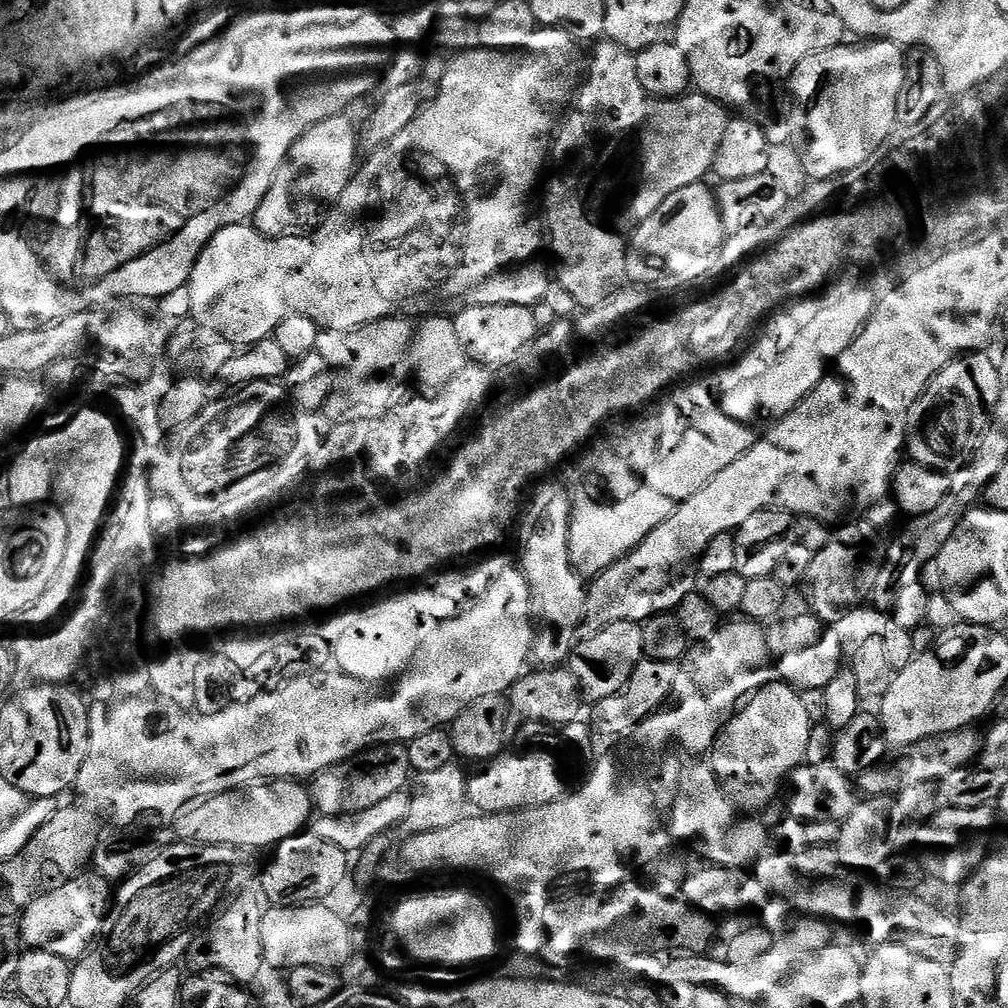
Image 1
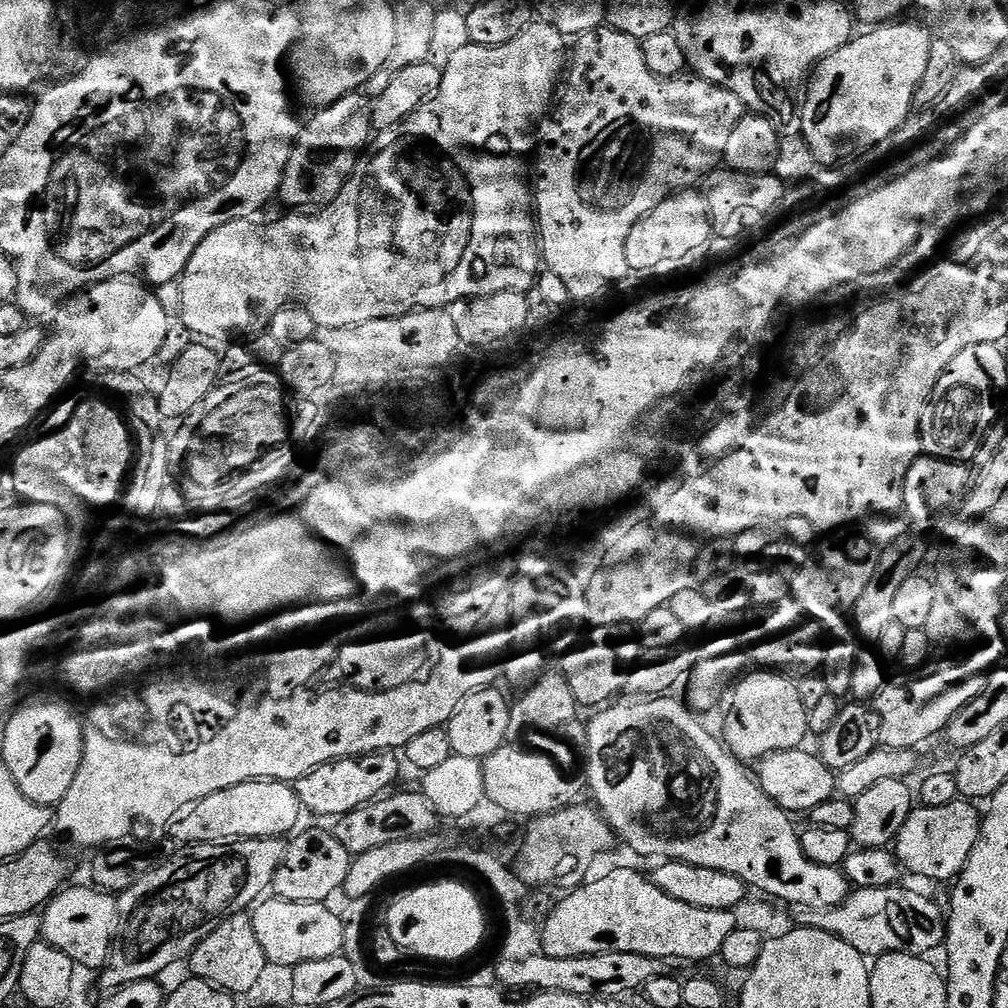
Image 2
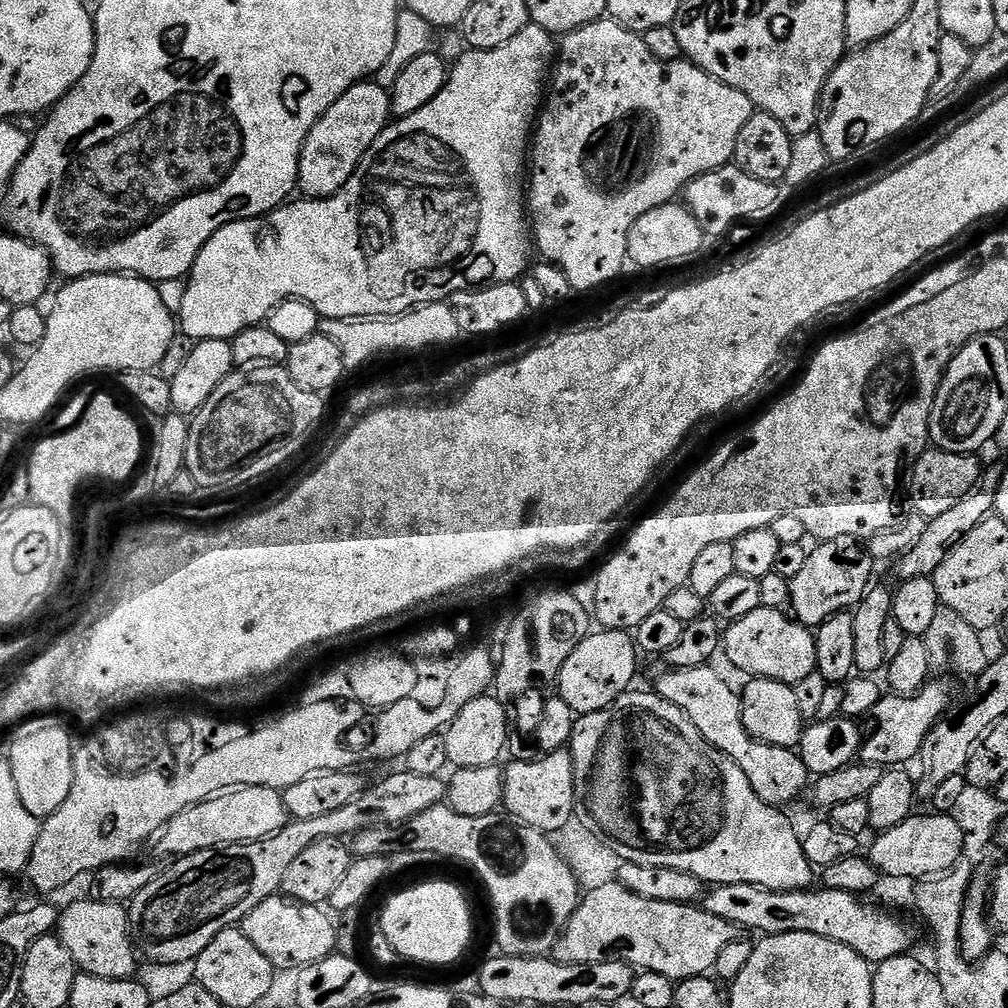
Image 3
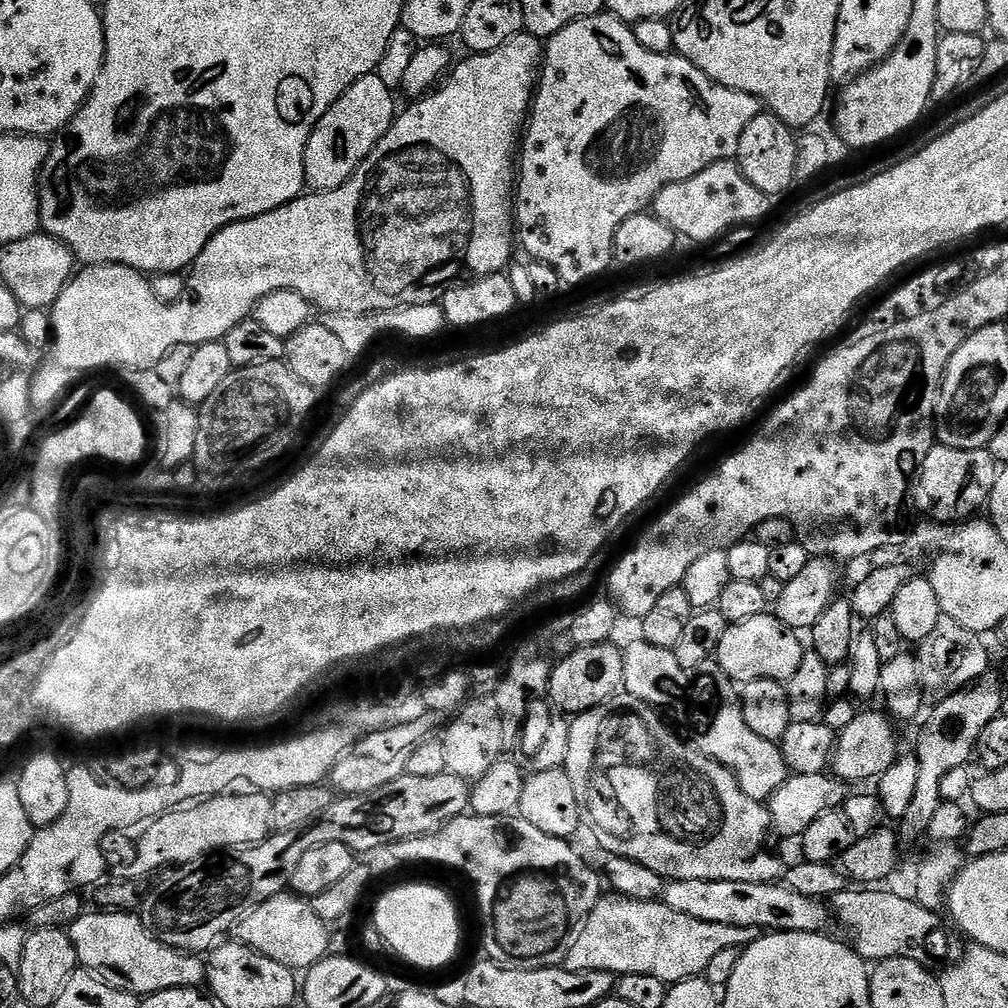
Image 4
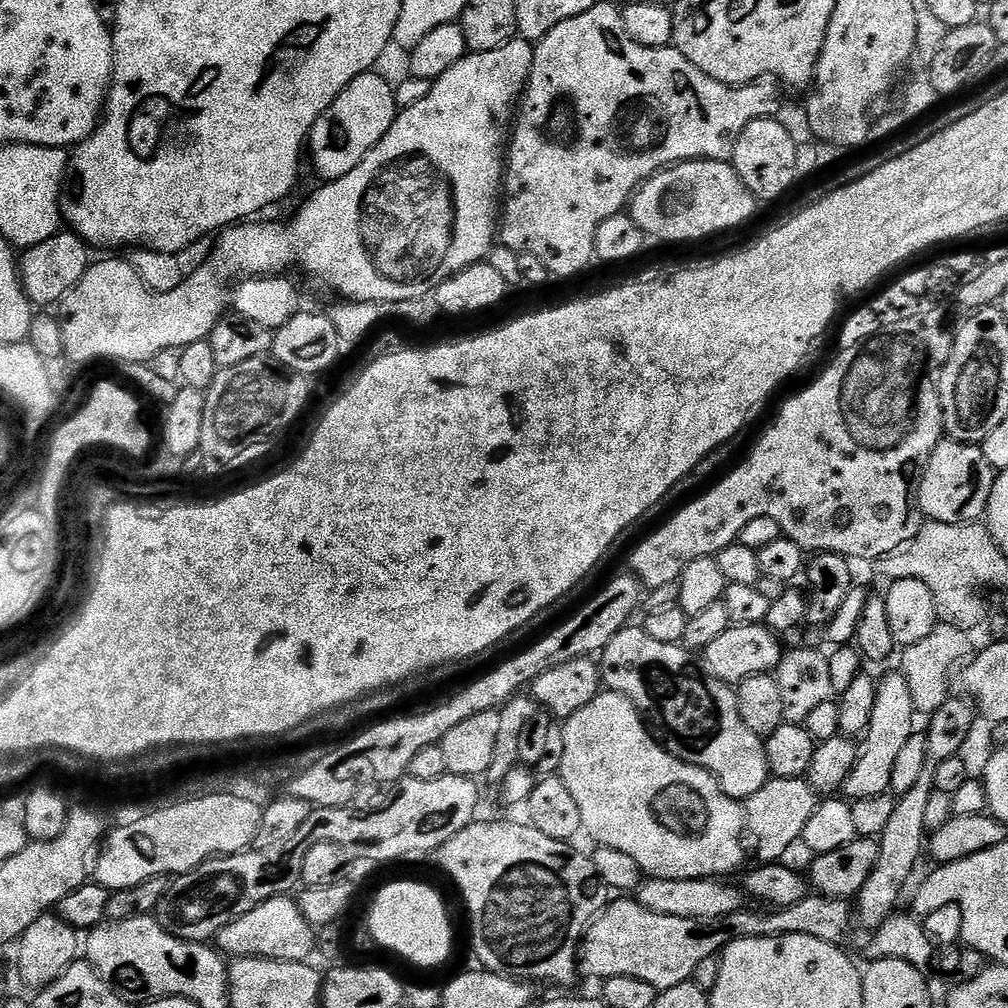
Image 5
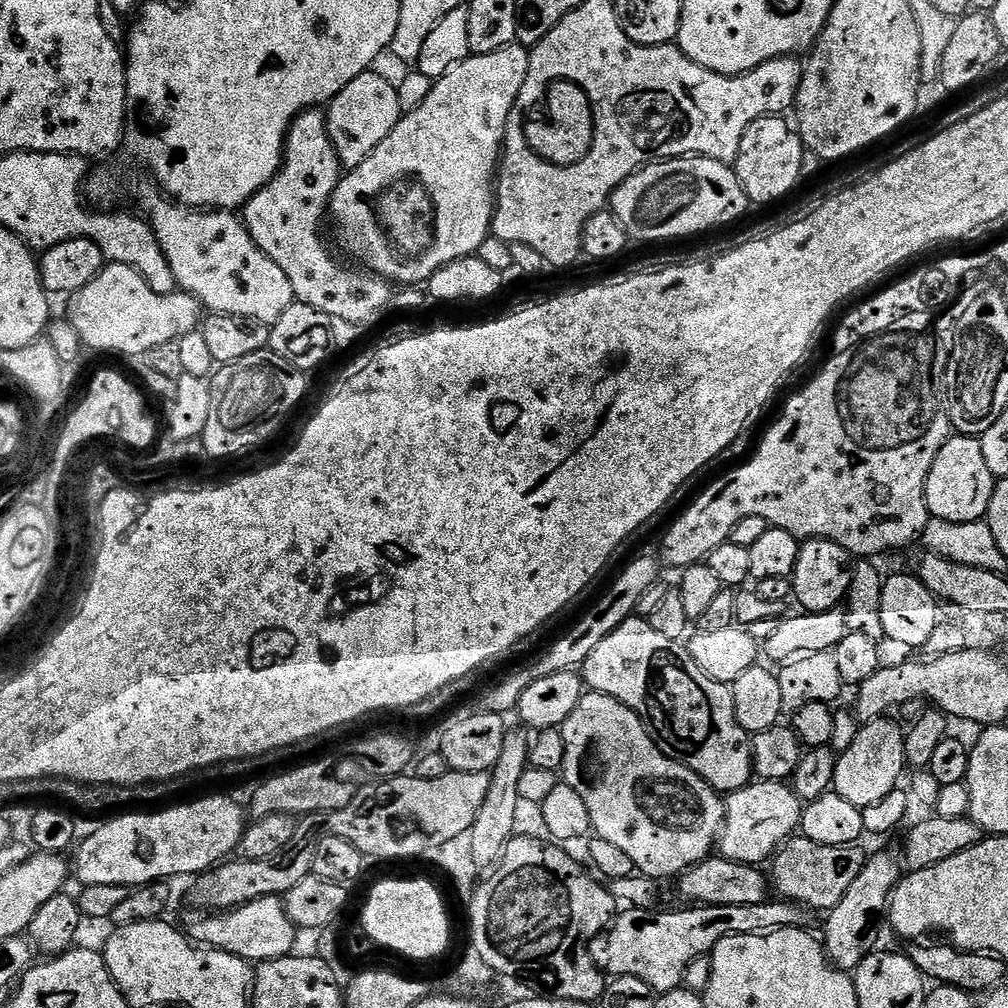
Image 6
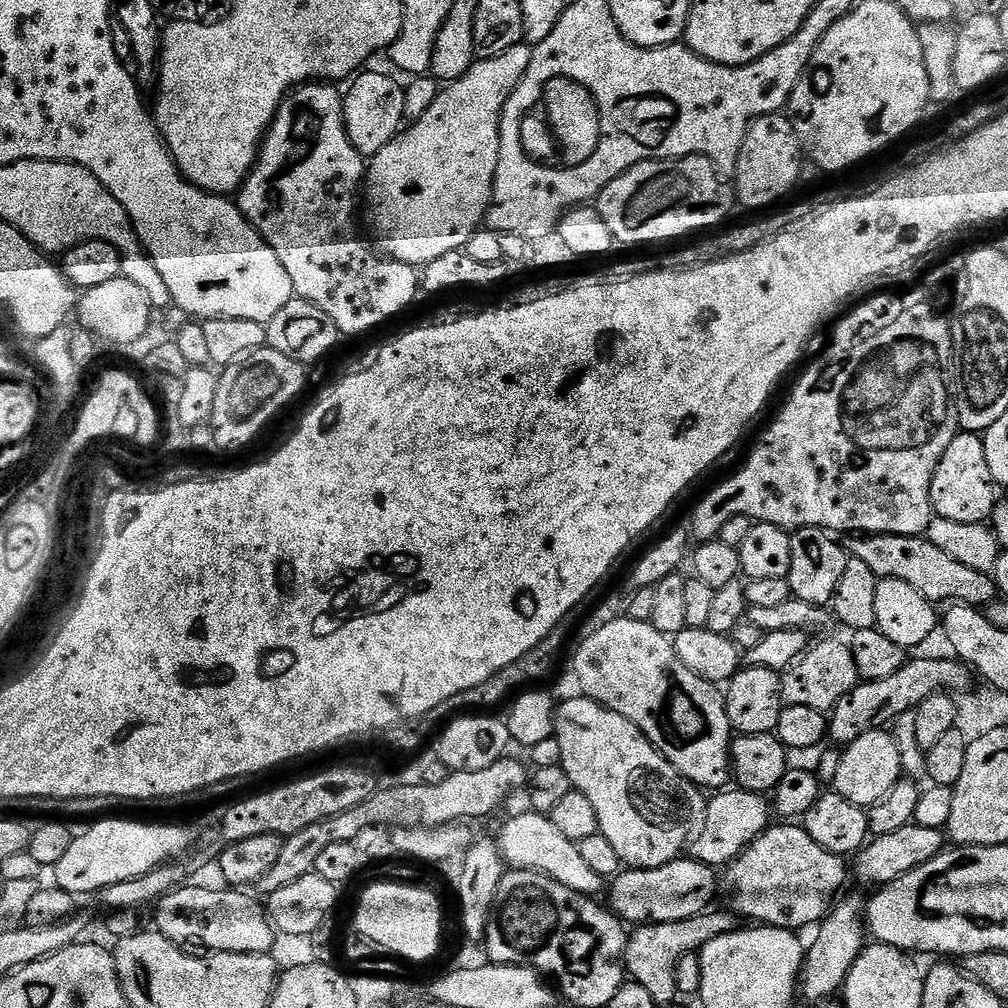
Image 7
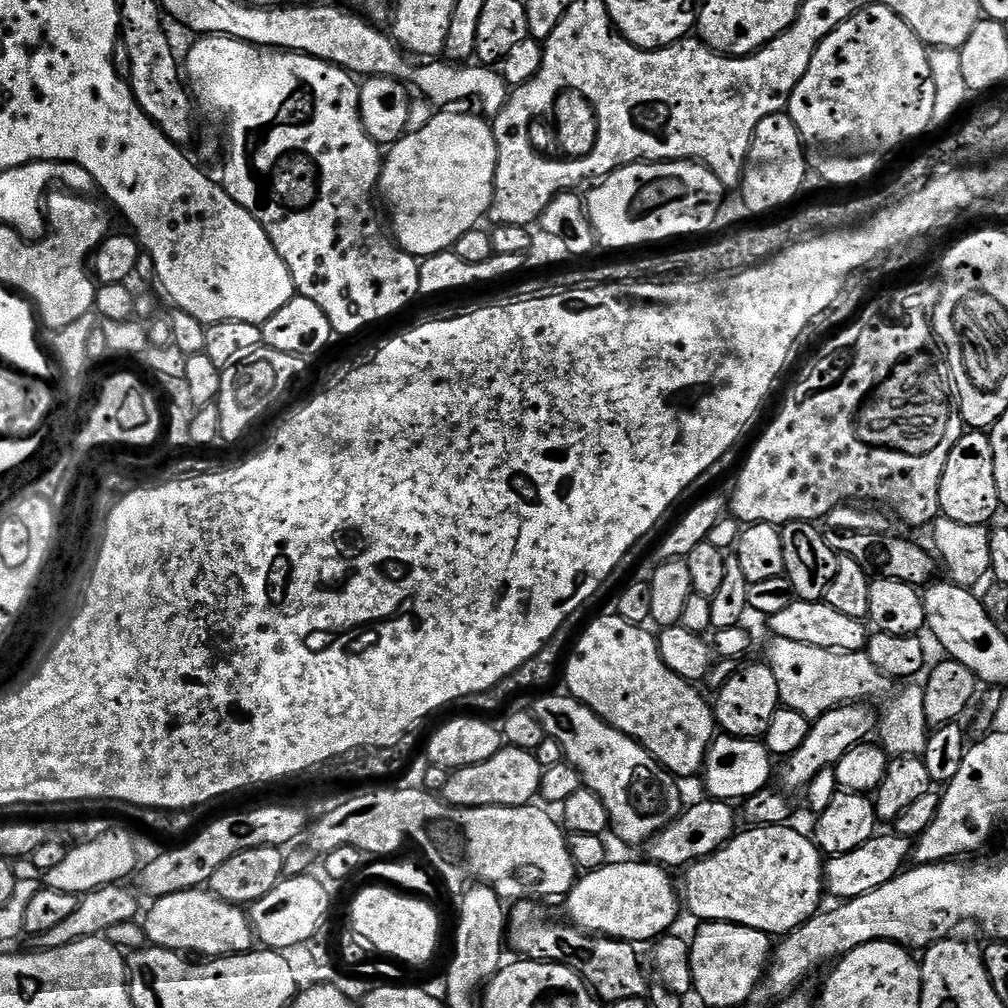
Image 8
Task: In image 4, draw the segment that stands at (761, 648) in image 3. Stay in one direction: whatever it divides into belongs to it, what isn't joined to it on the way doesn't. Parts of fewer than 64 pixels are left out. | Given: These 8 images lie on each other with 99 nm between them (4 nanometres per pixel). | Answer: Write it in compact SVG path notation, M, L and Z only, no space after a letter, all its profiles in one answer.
M765 614L746 618L737 624L729 624L718 650L714 663L731 678L732 683L743 686L755 680L778 680L787 682L802 664L806 644L799 640L793 629L787 628L775 614Z

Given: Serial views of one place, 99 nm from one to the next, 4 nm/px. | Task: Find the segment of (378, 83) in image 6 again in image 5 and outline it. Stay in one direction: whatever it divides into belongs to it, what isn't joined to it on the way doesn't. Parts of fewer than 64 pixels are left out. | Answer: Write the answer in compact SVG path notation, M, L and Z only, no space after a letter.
M376 70L363 72L361 76L354 78L354 82L350 82L350 86L346 86L346 90L342 90L342 94L334 98L332 105L320 115L318 122L312 127L310 133L312 164L316 167L317 174L321 176L319 178L321 181L337 180L350 174L350 170L354 170L354 166L358 166L358 162L362 162L362 158L366 158L366 154L370 154L370 150L374 150L374 146L382 142L382 138L396 121L398 115L396 92L388 85L387 78L379 76L378 73Z

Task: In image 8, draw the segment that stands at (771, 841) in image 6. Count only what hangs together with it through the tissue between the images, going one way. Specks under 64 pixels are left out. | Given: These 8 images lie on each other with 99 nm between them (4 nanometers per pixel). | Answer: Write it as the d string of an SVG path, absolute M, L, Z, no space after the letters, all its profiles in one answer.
M703 798L697 804L692 804L681 811L679 818L667 824L662 831L657 832L646 845L647 859L654 864L661 864L663 868L669 870L677 870L676 868L683 869L685 866L695 864L696 861L701 860L703 856L712 856L715 852L722 847L723 844L727 844L738 831L738 825L736 825L736 816L738 820L738 812L736 812L731 803L727 800L714 800L711 798Z

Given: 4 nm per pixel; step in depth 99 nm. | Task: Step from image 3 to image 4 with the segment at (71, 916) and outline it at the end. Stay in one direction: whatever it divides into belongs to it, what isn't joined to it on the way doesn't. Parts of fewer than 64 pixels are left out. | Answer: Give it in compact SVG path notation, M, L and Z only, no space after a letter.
M88 910L67 929L74 942L81 969L113 984L124 992L143 998L171 988L200 988L206 980L206 964L199 955L179 952L148 933L139 915L131 911Z

